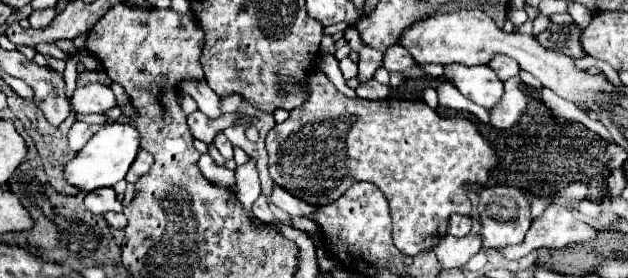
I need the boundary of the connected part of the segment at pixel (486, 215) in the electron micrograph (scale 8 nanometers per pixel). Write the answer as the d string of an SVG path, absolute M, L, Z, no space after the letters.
M511 186L483 188L479 192L477 212L481 218L483 246L487 246L487 248L503 248L503 246L511 246L511 244L519 244L519 242L523 242L523 236L527 234L527 228L531 226L529 202L519 188L511 188Z

